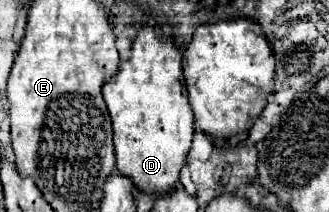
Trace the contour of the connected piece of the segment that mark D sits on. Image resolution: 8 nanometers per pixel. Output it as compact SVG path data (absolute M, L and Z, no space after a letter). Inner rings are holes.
M143 24L131 44L131 58L129 62L123 60L115 76L111 76L103 84L103 98L107 102L111 120L113 120L113 134L115 134L115 156L117 156L117 170L129 176L135 186L149 194L163 194L175 188L179 178L179 170L187 160L191 138L193 138L193 112L187 100L187 88L183 78L183 54L177 46L173 36L161 36L157 28Z

